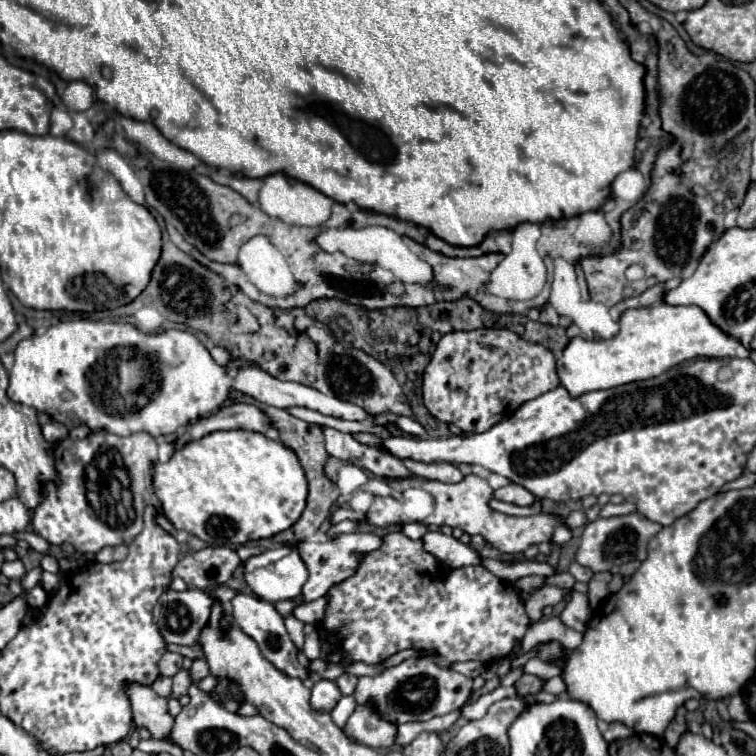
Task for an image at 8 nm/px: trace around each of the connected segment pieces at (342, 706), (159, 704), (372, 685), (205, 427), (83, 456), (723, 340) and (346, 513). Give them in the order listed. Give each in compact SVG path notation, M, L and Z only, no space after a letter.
M341 696L341 700L337 702L337 706L331 710L333 722L335 722L339 728L343 728L345 722L347 722L347 718L353 714L355 706L357 706L357 704L355 704L353 696Z
M137 682L123 684L123 690L131 702L135 726L149 728L155 740L165 740L169 724L173 724L173 718L167 712L167 698L157 696L149 686Z
M409 658L397 666L385 668L379 676L359 678L353 696L355 696L357 704L373 706L383 720L393 722L393 724L405 724L405 722L413 722L413 720L431 720L433 716L443 716L443 714L449 714L453 710L459 710L463 706L463 702L469 698L471 686L473 686L471 678L467 678L459 672L437 668L437 664L433 664L429 658Z
M233 402L227 408L221 408L217 414L211 414L207 418L197 420L197 424L189 426L177 440L173 442L175 448L183 448L187 442L201 438L205 434L211 434L215 430L253 430L253 432L265 432L269 426L269 420L265 420L265 414L253 406L253 404L241 404Z
M91 432L83 440L65 438L53 450L55 470L59 474L59 482L45 482L41 486L41 494L45 500L33 512L33 530L49 544L71 544L77 554L95 554L105 546L129 546L135 536L143 530L143 508L145 496L151 492L153 464L157 460L157 442L153 436L145 432L137 432L131 436L115 436L109 432Z
M659 302L649 308L627 310L619 324L621 330L611 340L573 338L557 360L561 386L565 386L571 396L651 380L693 358L749 358L749 350L735 336L715 326L699 306L669 306Z
M337 508L333 514L331 514L331 522L337 524L341 520L365 520L365 514L363 512L355 512L355 510L349 510L349 508Z

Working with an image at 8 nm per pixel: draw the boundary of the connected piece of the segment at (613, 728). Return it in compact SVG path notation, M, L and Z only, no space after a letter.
M613 722L613 724L609 724L609 728L607 728L607 732L603 734L603 738L605 738L607 742L613 742L613 740L627 738L627 736L631 736L631 734L633 734L633 730L629 730L625 724Z

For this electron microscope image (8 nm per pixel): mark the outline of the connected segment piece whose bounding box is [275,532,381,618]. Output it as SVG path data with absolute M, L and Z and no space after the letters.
M351 532L351 534L339 534L335 538L329 538L325 542L297 542L297 548L301 552L301 558L303 562L307 564L309 568L309 580L305 582L301 594L293 600L283 600L283 602L277 602L275 608L277 612L287 618L293 608L301 606L301 604L307 604L311 600L317 600L321 596L325 596L325 592L337 584L337 580L345 580L345 576L351 576L353 574L353 568L357 568L357 556L361 556L361 552L371 552L373 548L379 548L381 546L381 538L375 536L375 534L369 534L369 532Z

